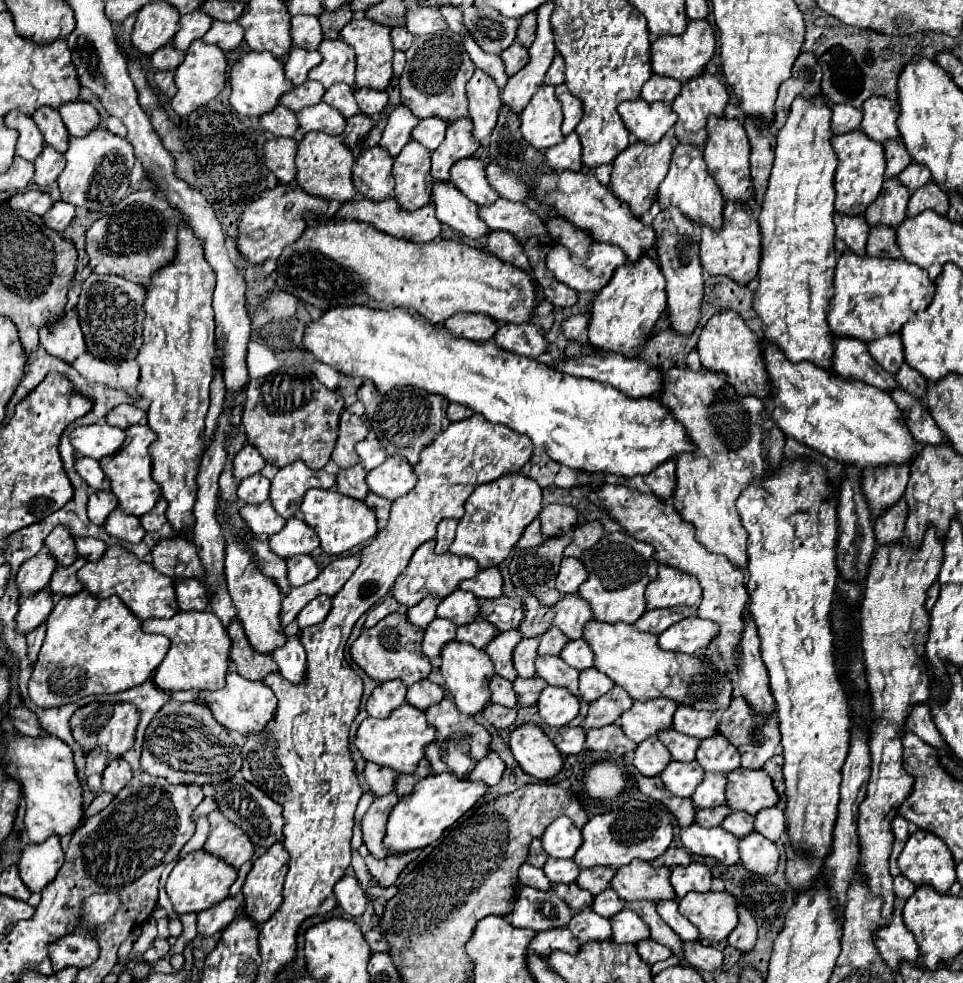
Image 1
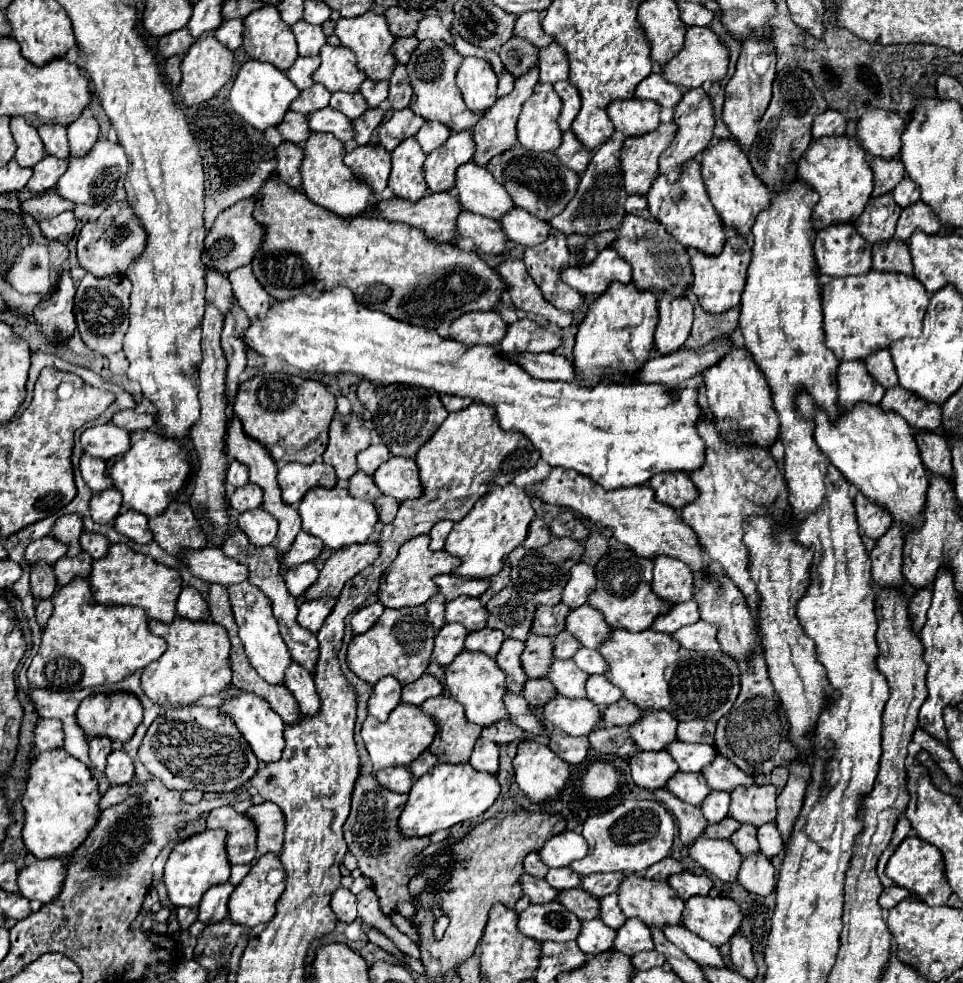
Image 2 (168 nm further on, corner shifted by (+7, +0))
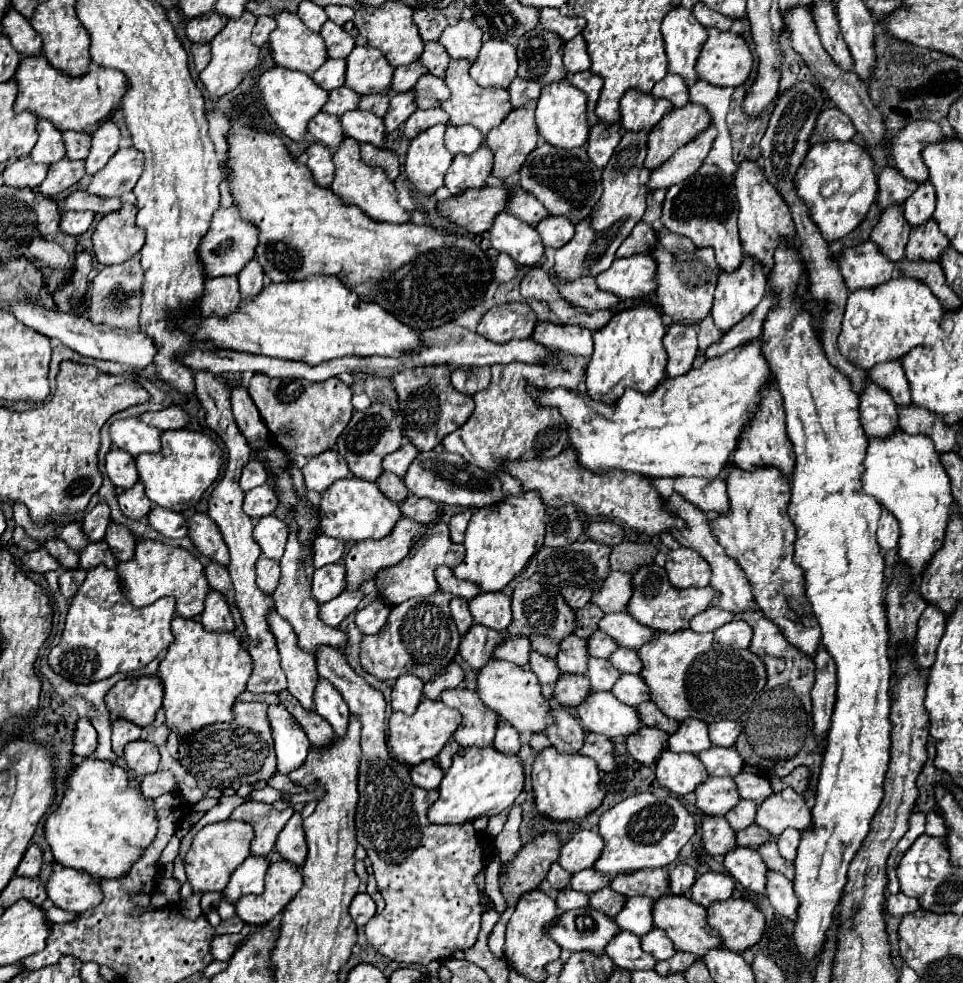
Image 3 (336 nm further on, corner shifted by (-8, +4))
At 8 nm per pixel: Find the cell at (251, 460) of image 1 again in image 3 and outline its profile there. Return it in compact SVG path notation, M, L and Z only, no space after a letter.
M251 459L245 465L245 469L243 469L243 475L239 479L239 485L247 493L247 491L251 491L251 489L255 489L255 487L259 487L263 483L267 483L267 471L265 471L265 467L263 467L261 461Z

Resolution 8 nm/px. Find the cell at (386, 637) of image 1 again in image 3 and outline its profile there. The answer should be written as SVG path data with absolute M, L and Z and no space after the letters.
M437 591L429 597L407 599L393 609L383 599L375 599L357 611L355 625L363 635L369 635L361 641L361 667L381 681L395 681L405 673L417 675L421 681L433 679L455 659L459 649L459 633L449 611L451 599L451 595Z

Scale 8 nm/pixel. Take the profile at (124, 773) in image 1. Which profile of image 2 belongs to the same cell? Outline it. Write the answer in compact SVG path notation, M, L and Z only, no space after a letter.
M114 749L108 755L108 765L106 765L106 779L110 785L126 785L134 779L134 763L122 749Z

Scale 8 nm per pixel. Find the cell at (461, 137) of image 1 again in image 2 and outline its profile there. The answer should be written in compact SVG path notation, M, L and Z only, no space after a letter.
M470 131L452 133L444 147L428 153L424 161L424 179L432 191L450 191L454 187L456 167L474 155L474 139Z

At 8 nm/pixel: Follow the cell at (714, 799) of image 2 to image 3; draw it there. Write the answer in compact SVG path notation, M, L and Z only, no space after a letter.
M741 799L739 807L731 809L731 813L727 813L727 821L735 831L743 831L749 825L755 823L755 813L757 813L757 803L751 803L747 799Z

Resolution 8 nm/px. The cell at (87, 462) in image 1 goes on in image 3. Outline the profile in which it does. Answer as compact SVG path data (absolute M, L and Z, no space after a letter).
M123 449L109 451L109 455L105 459L105 469L107 469L107 475L113 481L113 485L119 489L129 489L139 479L137 469L135 469L135 459Z

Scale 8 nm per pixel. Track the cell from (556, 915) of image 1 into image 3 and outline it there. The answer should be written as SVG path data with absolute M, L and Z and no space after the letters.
M575 909L561 913L559 923L551 927L551 939L571 953L589 951L593 955L603 955L605 947L619 931L619 925L605 913Z

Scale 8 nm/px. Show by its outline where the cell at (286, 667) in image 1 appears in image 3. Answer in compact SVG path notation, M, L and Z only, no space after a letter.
M321 679L315 689L315 711L325 721L331 723L337 737L347 733L349 707L347 707L345 699L341 697L341 693L335 691L335 687L331 687L331 683L327 683L327 679Z

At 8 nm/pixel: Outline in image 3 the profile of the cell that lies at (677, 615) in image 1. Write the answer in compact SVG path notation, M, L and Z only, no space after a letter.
M711 607L703 613L699 613L699 617L695 615L695 619L691 619L691 629L701 633L701 631L715 631L725 623L733 621L733 613L719 609L719 607Z

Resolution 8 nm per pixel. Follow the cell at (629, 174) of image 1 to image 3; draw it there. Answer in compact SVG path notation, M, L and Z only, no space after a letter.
M687 103L681 109L667 113L649 133L647 167L655 169L663 165L681 145L695 139L711 125L711 115L703 105Z

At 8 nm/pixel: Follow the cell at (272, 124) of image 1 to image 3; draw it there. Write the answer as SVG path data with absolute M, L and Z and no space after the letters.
M319 113L315 121L311 121L311 131L309 131L317 141L321 141L323 145L327 145L331 151L335 151L339 147L339 143L345 139L343 129L341 129L341 121L339 117L327 115L327 113Z

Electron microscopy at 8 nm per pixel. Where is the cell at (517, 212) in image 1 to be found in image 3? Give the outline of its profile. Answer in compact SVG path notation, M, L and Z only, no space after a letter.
M549 217L549 219L543 219L543 223L537 223L537 231L545 247L559 249L567 241L571 241L571 237L575 235L575 225L563 217Z

